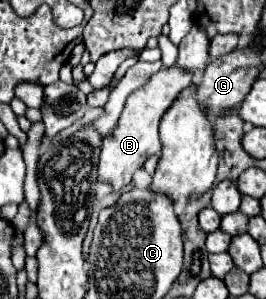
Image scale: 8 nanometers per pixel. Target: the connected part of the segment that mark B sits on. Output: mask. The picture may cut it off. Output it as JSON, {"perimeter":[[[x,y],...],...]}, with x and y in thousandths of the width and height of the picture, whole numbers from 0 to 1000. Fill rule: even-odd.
{"perimeter":[[[665,221],[605,227],[590,247],[568,254],[568,268],[530,288],[515,308],[485,314],[470,361],[455,375],[455,395],[440,408],[440,428],[387,462],[380,528],[372,528],[372,609],[410,615],[425,635],[477,635],[492,622],[500,575],[545,548],[545,535],[575,515],[605,508],[598,475],[598,401],[613,375],[635,361],[635,348],[665,328],[665,314],[711,288],[726,268],[718,241],[695,241]]]}

